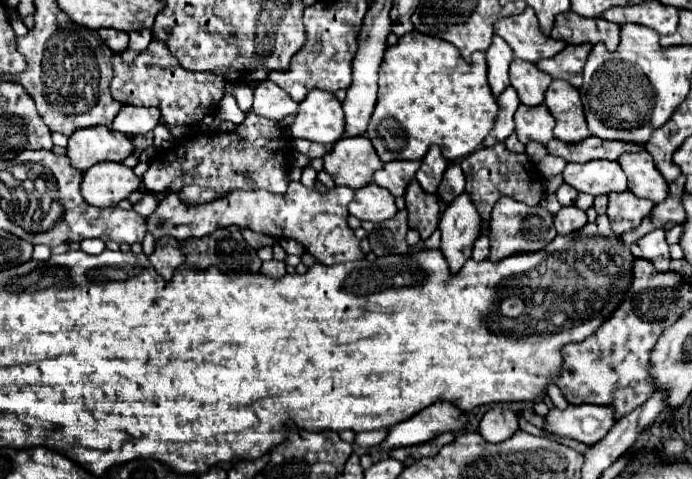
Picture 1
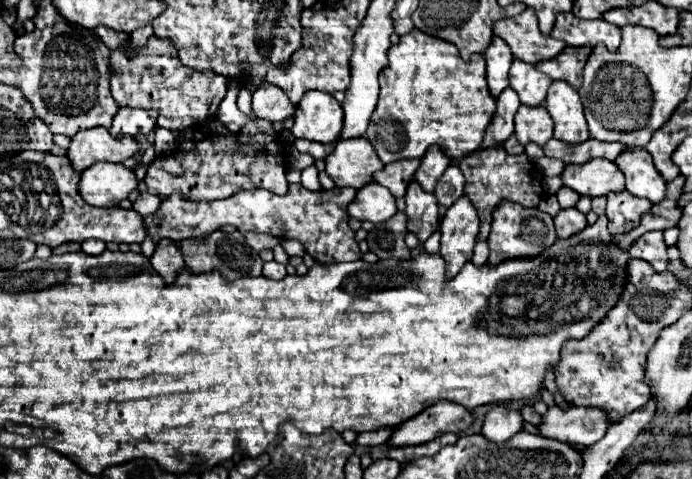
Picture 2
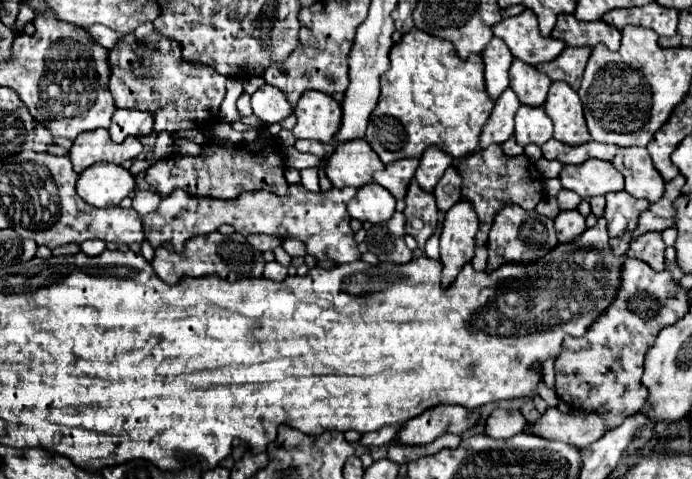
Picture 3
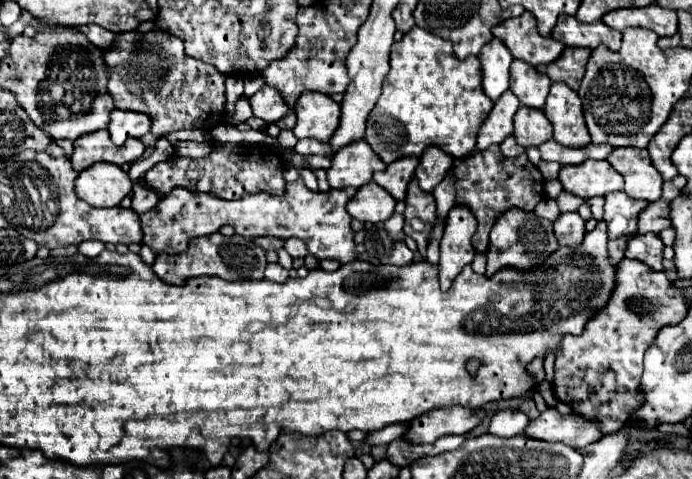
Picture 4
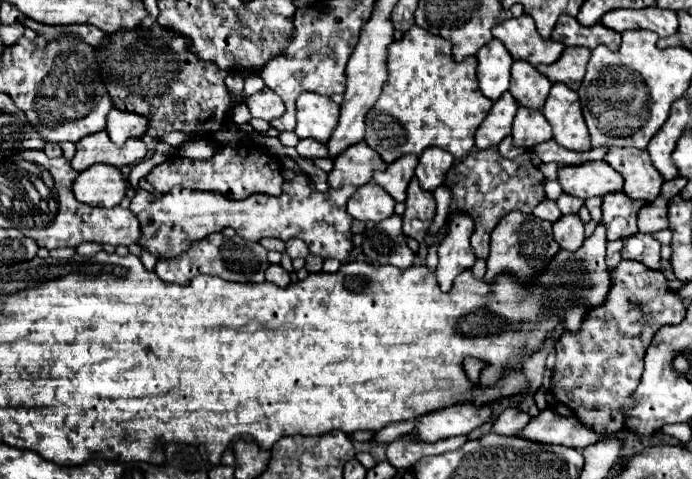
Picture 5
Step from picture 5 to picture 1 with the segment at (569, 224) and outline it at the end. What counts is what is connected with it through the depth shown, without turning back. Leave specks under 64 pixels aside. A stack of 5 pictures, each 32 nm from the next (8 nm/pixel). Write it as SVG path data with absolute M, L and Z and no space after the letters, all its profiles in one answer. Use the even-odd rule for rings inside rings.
M576 206L560 208L560 212L554 216L554 226L560 236L580 230L580 228L584 228L584 224L586 224L586 212L582 212Z

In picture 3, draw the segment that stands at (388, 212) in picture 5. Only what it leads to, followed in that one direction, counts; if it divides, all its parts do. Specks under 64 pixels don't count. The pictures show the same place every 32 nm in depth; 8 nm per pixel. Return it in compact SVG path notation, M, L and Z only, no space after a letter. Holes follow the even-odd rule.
M368 184L348 202L348 214L360 222L384 222L394 214L394 196L380 184Z

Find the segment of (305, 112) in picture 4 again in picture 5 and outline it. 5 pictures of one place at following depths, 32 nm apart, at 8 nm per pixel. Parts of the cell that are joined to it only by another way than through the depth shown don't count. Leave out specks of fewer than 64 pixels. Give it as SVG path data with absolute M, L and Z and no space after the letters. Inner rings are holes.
M304 92L298 100L298 138L314 138L322 144L328 142L332 128L336 128L340 106L332 98L316 96L314 92Z

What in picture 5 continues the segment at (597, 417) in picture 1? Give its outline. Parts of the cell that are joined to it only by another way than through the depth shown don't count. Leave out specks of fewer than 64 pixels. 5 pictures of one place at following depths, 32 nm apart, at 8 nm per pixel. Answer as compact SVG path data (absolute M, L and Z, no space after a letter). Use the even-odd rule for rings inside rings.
M546 408L534 416L518 436L540 444L560 444L576 450L584 450L588 444L594 444L600 438L596 432L590 432L590 428L584 428L576 416L564 418L552 408Z

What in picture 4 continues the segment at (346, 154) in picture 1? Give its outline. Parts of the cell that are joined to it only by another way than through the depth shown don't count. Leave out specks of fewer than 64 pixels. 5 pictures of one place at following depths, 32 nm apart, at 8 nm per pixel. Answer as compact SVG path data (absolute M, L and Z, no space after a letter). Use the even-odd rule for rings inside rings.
M358 140L356 144L344 146L336 156L332 156L332 168L328 170L330 188L354 186L360 188L372 182L372 174L376 170L384 170L386 164L372 152L372 148Z

